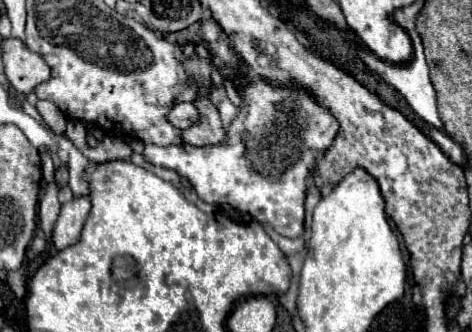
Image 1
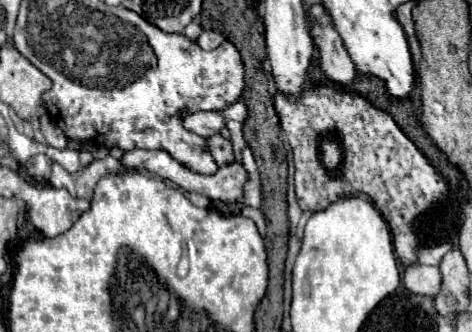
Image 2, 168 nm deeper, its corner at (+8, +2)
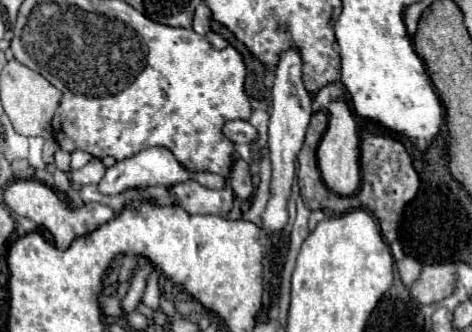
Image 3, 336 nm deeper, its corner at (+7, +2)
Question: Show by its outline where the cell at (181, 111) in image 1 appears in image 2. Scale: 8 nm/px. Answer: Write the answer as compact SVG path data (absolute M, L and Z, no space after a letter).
M196 111L196 113L184 115L182 125L200 137L208 137L222 131L224 117L218 111Z

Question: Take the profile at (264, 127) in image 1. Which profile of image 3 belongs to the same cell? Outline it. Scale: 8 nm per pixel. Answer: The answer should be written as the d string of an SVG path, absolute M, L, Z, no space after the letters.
M149 147L149 149L143 149L129 159L115 163L113 167L109 167L105 177L99 181L97 187L103 195L119 195L119 193L129 191L129 189L147 189L147 187L157 187L157 185L171 187L175 183L183 183L185 179L195 179L197 183L211 187L211 189L221 189L225 183L221 175L215 175L209 171L185 171L185 167L165 147Z

